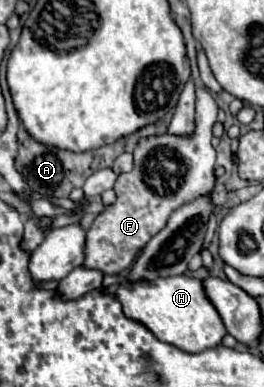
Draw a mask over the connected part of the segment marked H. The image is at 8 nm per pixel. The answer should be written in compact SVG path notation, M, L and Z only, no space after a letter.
M176 275L176 277L158 277L156 281L136 281L130 285L128 279L122 279L116 289L116 299L124 307L124 315L132 321L140 321L148 327L156 339L176 345L188 353L200 353L210 347L220 345L226 335L226 327L208 301L204 287L198 279Z

